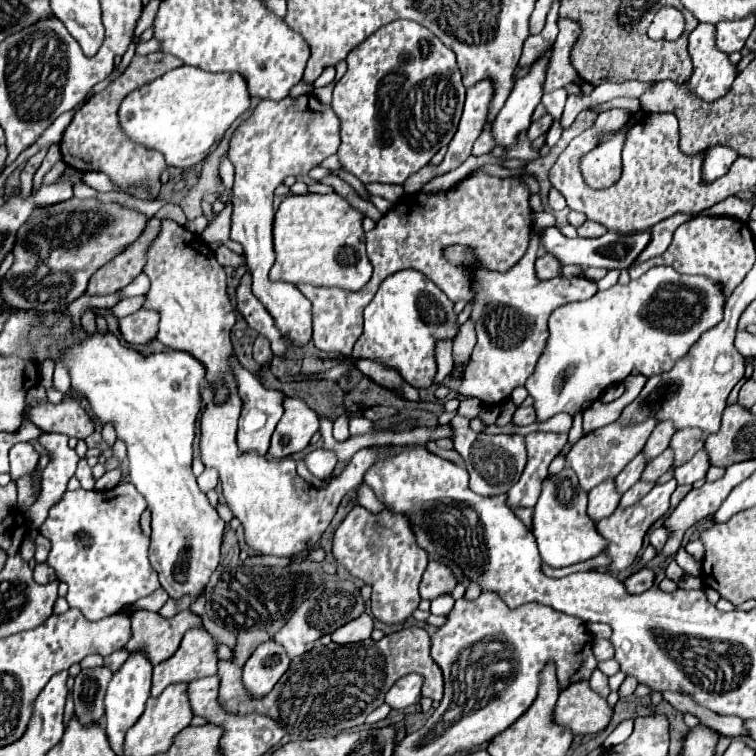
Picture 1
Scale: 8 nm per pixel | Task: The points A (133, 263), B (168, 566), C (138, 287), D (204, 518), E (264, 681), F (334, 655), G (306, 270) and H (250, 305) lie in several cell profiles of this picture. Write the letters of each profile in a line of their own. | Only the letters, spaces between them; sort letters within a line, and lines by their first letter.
A
B D
C
E
F
G
H

